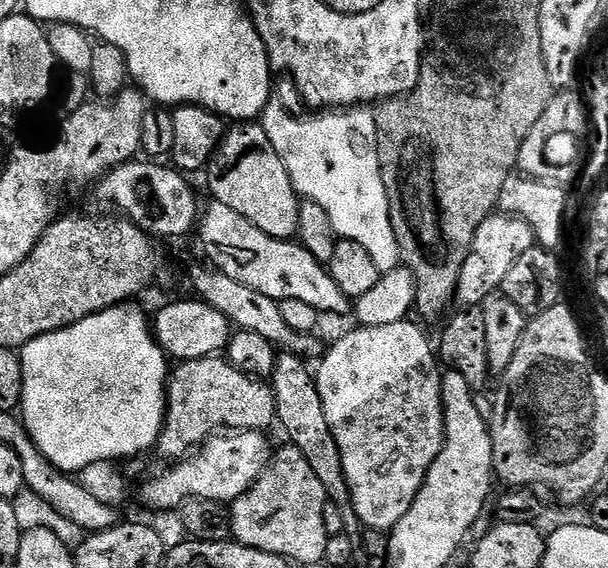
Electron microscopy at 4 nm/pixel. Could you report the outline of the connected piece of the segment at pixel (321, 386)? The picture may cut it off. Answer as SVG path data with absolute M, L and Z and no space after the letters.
M406 318L399 322L391 322L391 326L371 326L370 328L354 327L354 332L341 336L329 348L329 353L321 360L321 365L315 368L315 379L319 398L323 398L323 414L327 414L327 426L331 426L331 434L335 434L335 442L339 446L339 454L343 458L343 474L347 474L347 486L351 490L351 502L355 506L355 514L361 519L366 529L384 528L392 530L407 514L411 502L415 502L417 492L425 484L427 474L439 458L441 447L445 441L445 411L441 401L442 369L439 367L439 356L429 345L425 332L420 328L420 323L412 324L412 319Z

